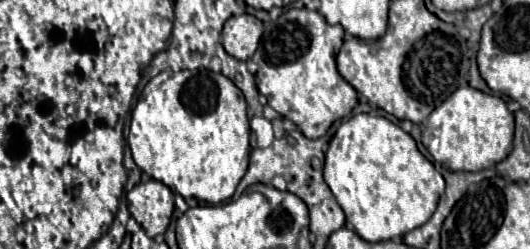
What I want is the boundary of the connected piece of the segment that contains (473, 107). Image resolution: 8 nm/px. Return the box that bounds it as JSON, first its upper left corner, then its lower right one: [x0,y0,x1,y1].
[423,86,514,172]

